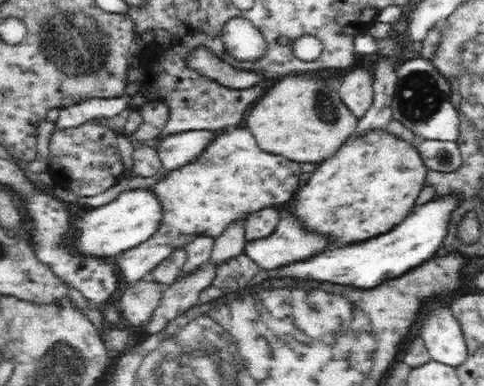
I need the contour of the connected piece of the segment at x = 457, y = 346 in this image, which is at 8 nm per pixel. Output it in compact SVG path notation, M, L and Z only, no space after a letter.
M433 305L423 315L420 336L431 359L456 368L467 358L467 346L458 320L445 305Z

